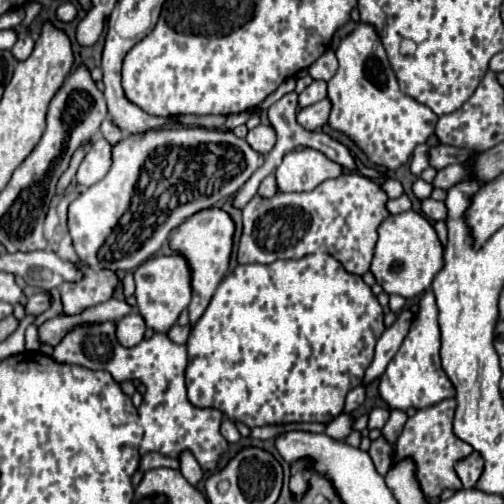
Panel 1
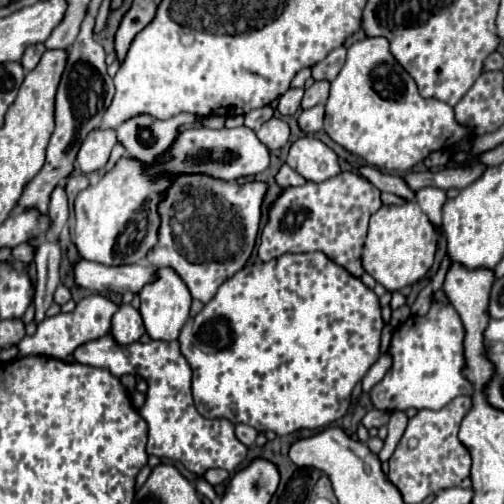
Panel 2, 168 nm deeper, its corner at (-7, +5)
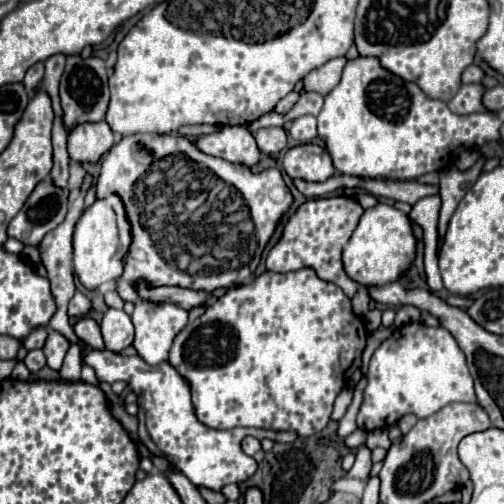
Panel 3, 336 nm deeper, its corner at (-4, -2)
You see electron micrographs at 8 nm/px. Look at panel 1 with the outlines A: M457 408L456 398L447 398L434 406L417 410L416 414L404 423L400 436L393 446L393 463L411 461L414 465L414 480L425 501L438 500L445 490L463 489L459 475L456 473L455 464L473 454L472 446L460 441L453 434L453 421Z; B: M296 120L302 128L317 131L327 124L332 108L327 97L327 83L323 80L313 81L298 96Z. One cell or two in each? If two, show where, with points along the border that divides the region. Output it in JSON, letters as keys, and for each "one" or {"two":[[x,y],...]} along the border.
{"A":"one","B":{"two":[[327,97],[323,97],[306,107],[298,109]]}}

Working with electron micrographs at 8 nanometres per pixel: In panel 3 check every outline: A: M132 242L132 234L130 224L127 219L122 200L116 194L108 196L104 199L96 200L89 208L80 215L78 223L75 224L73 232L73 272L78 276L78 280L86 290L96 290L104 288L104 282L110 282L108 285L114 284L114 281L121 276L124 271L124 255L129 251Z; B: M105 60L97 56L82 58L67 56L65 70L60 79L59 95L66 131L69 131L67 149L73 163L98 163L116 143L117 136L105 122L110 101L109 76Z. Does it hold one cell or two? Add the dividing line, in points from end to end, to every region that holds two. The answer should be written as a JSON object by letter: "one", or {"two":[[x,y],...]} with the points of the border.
{"A":"one","B":{"two":[[104,120],[78,123],[69,131]]}}

